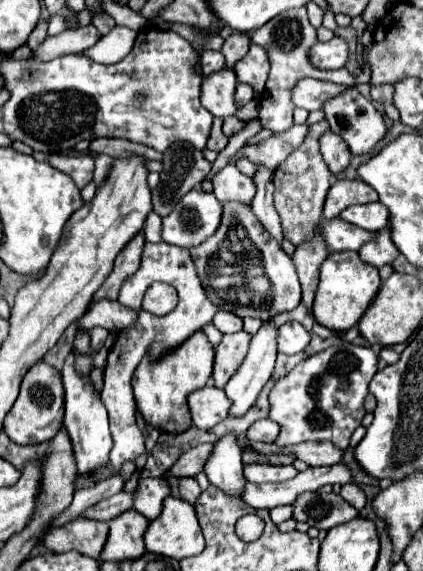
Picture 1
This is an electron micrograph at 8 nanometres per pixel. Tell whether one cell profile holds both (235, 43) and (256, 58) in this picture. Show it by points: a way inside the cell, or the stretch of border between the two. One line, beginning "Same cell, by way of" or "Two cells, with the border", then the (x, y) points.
Two cells, with the border (233, 69), (233, 67), (236, 65), (236, 62), (239, 62), (249, 52), (251, 43)

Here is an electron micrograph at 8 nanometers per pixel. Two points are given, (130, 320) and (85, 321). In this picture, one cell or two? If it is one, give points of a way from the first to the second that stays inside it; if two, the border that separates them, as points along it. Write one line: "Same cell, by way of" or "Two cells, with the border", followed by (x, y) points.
Same cell, by way of (126, 317)

